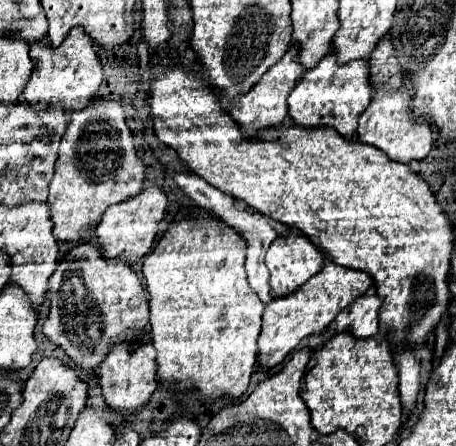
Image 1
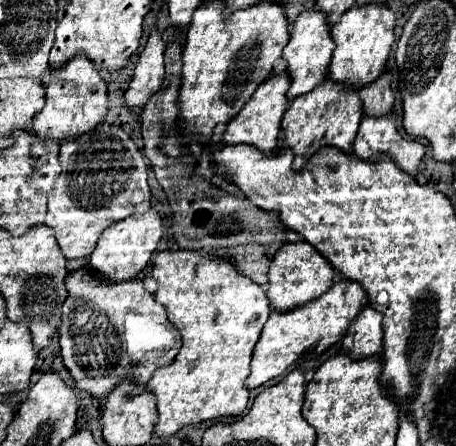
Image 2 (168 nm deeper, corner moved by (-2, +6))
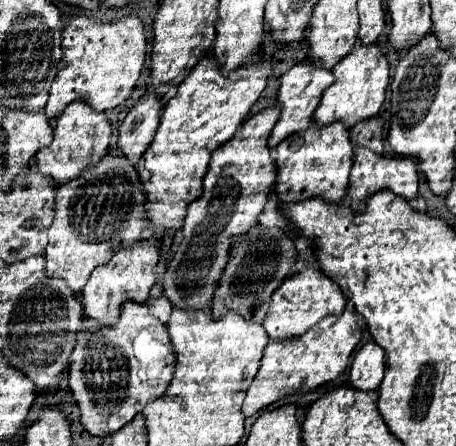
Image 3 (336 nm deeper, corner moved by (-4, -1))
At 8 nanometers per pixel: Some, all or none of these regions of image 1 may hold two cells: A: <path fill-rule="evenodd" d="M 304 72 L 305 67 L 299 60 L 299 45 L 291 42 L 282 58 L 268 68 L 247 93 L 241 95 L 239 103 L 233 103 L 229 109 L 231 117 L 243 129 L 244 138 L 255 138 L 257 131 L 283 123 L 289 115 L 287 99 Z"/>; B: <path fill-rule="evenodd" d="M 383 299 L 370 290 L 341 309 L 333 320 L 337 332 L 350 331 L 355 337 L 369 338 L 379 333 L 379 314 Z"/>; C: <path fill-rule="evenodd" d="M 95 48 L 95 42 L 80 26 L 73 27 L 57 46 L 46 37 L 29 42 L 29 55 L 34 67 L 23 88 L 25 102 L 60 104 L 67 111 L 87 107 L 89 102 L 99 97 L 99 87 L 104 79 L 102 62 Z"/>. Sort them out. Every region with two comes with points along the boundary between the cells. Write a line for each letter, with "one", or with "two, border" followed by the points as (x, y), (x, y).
A: one
B: one
C: one

